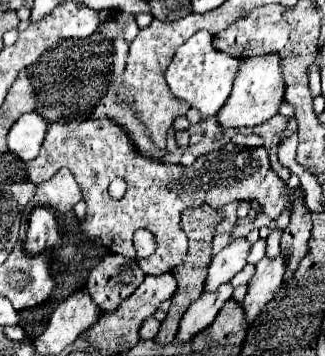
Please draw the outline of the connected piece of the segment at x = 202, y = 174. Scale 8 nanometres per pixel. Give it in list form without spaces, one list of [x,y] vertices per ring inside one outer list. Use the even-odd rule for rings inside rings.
[[[108,118],[50,124],[38,158],[28,162],[26,168],[32,182],[44,182],[60,168],[68,168],[78,180],[88,204],[86,216],[80,222],[82,236],[88,240],[100,240],[104,248],[136,260],[144,274],[154,276],[170,272],[186,256],[188,240],[184,240],[184,232],[180,228],[180,214],[186,208],[202,204],[220,208],[228,202],[252,200],[264,208],[268,218],[276,220],[280,212],[292,206],[296,200],[296,194],[290,194],[292,190],[284,186],[284,182],[272,170],[266,148],[244,148],[228,142],[220,150],[196,158],[192,166],[164,164],[140,154],[126,130]],[[114,178],[126,180],[126,194],[120,200],[114,200],[108,194],[108,184]],[[136,228],[148,228],[156,236],[158,248],[148,258],[136,256],[132,246],[132,234]]]

